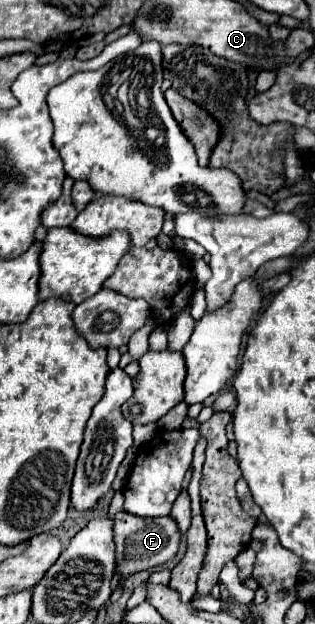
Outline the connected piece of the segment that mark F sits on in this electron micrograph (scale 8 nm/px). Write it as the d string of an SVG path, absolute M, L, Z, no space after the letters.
M117 512L115 514L115 546L117 546L117 554L115 554L117 570L115 572L119 574L121 584L125 578L129 578L137 572L145 572L145 570L151 570L155 566L161 566L161 564L173 560L177 554L177 548L179 548L179 540L181 540L181 534L171 516L135 518L133 514Z

